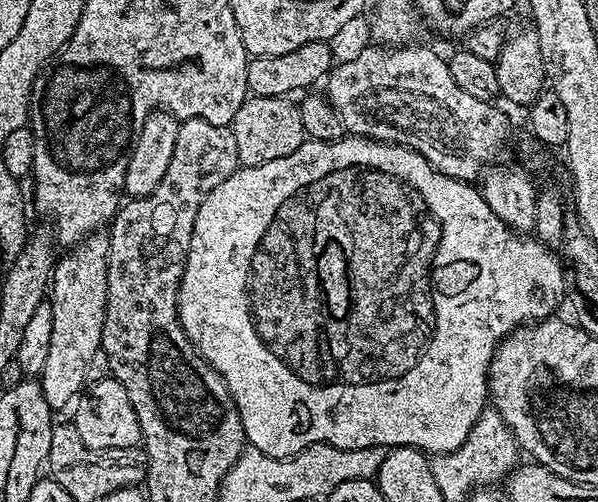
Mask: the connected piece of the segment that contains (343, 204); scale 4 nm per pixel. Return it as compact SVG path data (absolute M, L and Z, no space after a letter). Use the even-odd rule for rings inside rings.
M346 134L335 142L323 142L322 140L306 139L295 154L287 154L287 158L275 158L275 162L263 162L263 166L251 166L250 168L238 167L229 178L219 182L207 198L199 206L199 214L195 218L195 226L191 234L191 246L187 250L185 259L185 269L181 275L181 285L177 287L177 317L181 323L181 329L187 334L187 338L200 352L201 357L219 373L235 406L239 410L239 418L243 422L245 439L252 447L257 448L263 454L283 458L293 456L301 452L304 448L309 448L313 444L330 444L336 448L364 448L365 428L373 428L372 443L377 446L384 446L392 450L399 447L419 448L426 454L440 454L443 452L453 452L463 442L467 442L467 434L471 434L471 426L481 416L487 407L489 400L489 363L493 360L493 354L497 350L497 345L513 331L530 322L536 322L552 317L553 312L566 299L565 282L567 273L561 269L561 260L557 257L556 251L550 250L545 245L538 242L535 238L522 238L518 233L511 232L507 225L499 222L495 218L491 206L481 196L480 191L468 180L456 180L431 166L427 158L415 154L415 150L404 148L398 144L385 144L381 140L367 140L363 136Z

